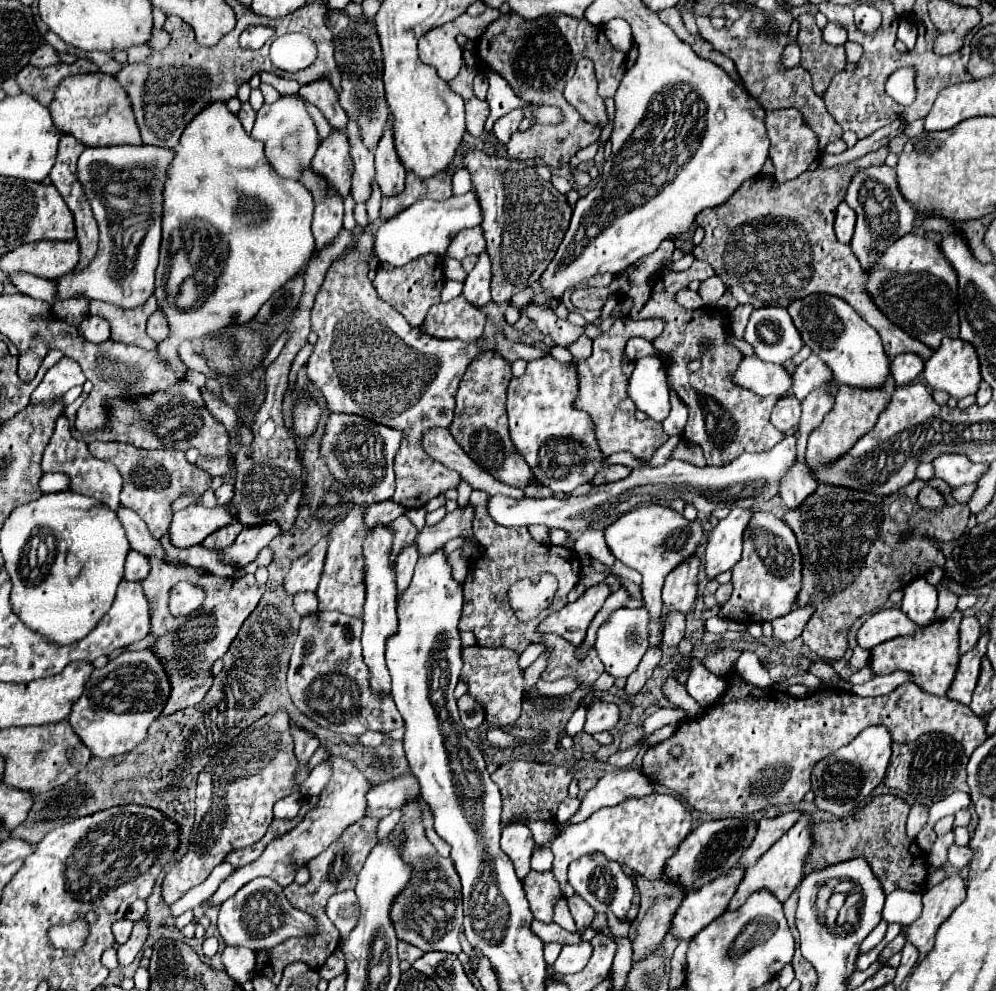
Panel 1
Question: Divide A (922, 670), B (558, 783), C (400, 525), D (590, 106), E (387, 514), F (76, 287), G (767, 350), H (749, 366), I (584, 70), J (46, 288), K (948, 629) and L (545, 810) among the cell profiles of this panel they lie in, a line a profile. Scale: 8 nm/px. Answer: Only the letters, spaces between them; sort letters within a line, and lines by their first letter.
A K
B L
C
D I
E
F
G
H
J

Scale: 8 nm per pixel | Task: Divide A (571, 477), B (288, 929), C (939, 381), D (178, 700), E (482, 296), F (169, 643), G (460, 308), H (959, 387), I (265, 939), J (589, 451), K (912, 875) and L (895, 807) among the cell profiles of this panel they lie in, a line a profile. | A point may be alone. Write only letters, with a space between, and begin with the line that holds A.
A J
B I
C H
D F
E
G
K L

